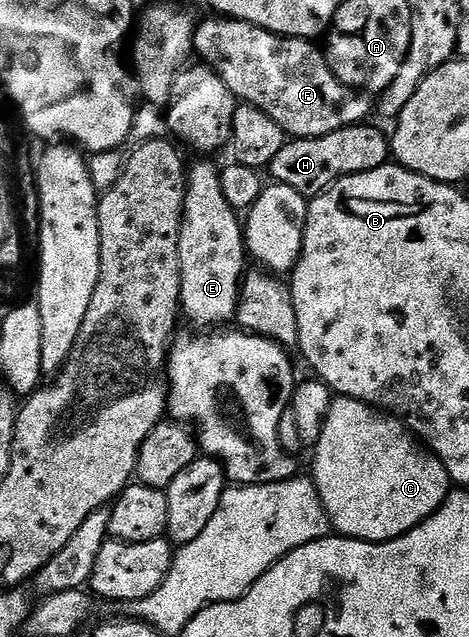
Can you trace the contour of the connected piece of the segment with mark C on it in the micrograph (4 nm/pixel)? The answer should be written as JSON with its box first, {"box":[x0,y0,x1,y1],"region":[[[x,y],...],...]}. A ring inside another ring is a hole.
{"box":[310,396,450,544],"region":[[[336,396],[333,399],[322,438],[318,438],[314,452],[316,457],[312,460],[310,476],[316,481],[316,489],[331,527],[339,535],[349,536],[351,540],[377,544],[398,538],[430,518],[430,514],[442,506],[450,491],[448,471],[440,459],[423,447],[400,420],[349,396]]]}

